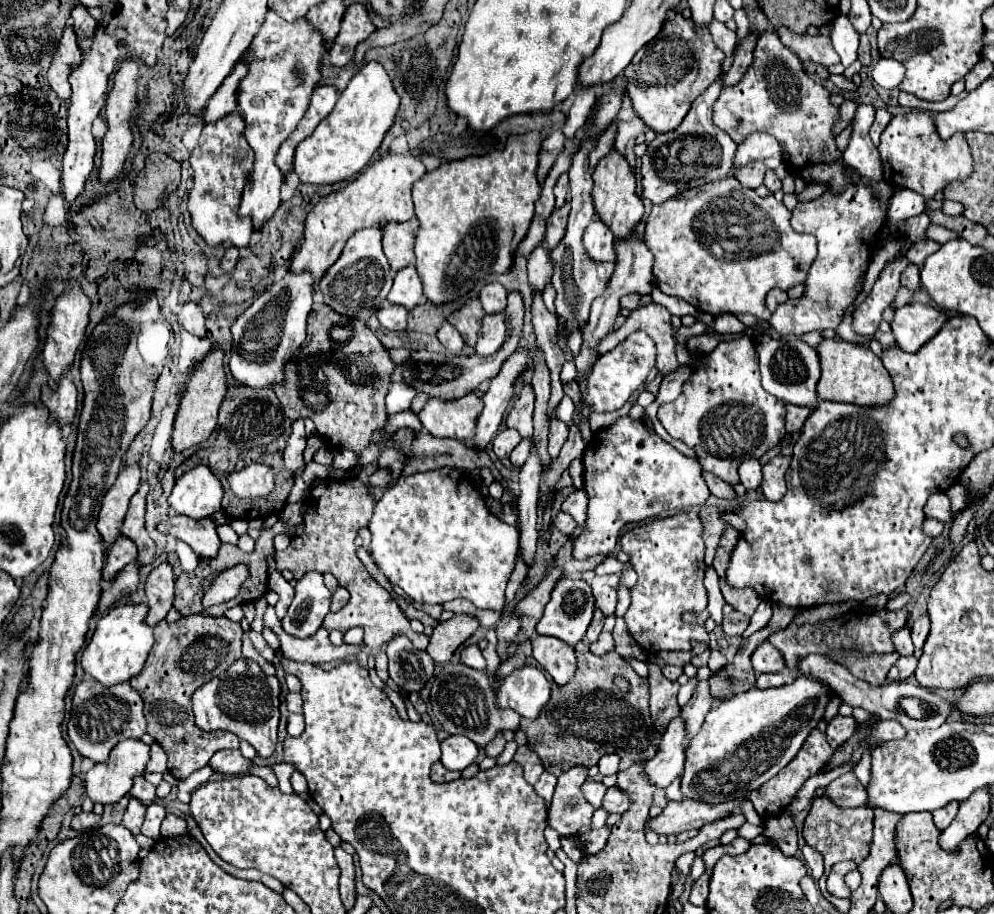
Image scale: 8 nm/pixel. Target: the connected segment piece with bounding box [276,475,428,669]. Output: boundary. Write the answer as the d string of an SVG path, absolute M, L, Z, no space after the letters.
M348 477L346 481L328 479L318 485L314 485L308 491L308 497L304 499L304 531L302 535L296 535L286 551L276 553L276 567L278 571L292 571L294 579L300 581L308 571L318 573L332 573L342 587L350 591L350 601L346 607L342 607L338 613L328 613L324 617L322 627L326 631L338 629L340 633L346 633L352 627L364 629L364 643L366 648L355 655L355 662L366 666L369 651L382 649L390 639L396 635L406 635L418 649L426 649L428 637L426 633L412 631L406 615L398 607L398 603L390 597L390 593L378 585L362 565L362 561L356 557L356 545L354 539L358 537L358 529L366 527L370 521L370 515L374 511L374 493L370 487L366 487L360 477Z

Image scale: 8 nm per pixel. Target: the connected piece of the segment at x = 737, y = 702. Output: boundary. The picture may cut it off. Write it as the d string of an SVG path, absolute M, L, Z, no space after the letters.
M798 677L796 681L774 687L774 689L750 689L748 693L730 695L728 699L716 703L696 737L686 745L686 765L682 773L682 793L684 797L706 801L706 803L724 803L732 799L742 799L750 791L758 789L762 783L772 779L780 769L784 769L800 751L802 743L810 731L818 725L824 715L824 709L830 701L832 689L826 683L820 683L812 677Z

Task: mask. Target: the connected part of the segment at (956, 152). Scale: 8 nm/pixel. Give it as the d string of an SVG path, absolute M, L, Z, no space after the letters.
M902 111L892 117L882 133L878 145L884 169L884 181L894 187L906 187L920 193L924 199L932 199L946 183L954 179L966 179L972 171L970 147L964 133L954 133L950 139L940 139L934 119L924 111Z

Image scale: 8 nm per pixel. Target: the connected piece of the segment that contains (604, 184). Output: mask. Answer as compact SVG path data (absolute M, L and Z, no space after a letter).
M612 151L598 163L592 177L594 177L594 187L590 195L592 195L594 211L598 219L610 227L616 239L626 239L628 235L634 233L634 229L638 227L644 215L644 205L642 205L642 199L636 195L636 179L628 161L618 151Z

